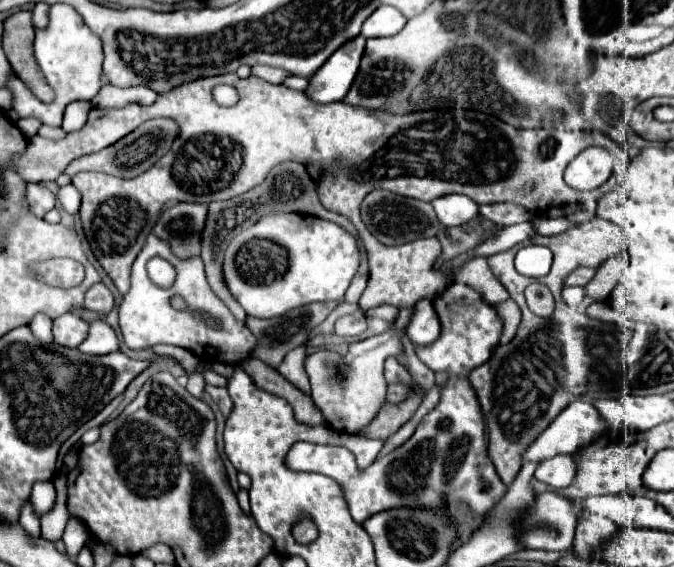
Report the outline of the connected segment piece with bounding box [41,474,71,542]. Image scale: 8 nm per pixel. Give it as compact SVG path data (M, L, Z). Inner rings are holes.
M65 474L55 476L53 484L57 490L55 506L41 518L41 538L51 540L51 542L55 542L63 536L63 528L65 528L67 520L71 518L71 514L67 510L67 476Z

